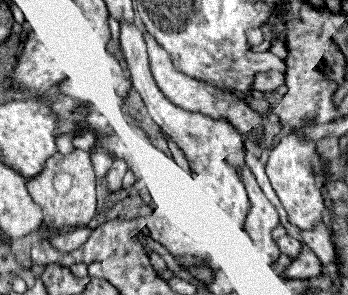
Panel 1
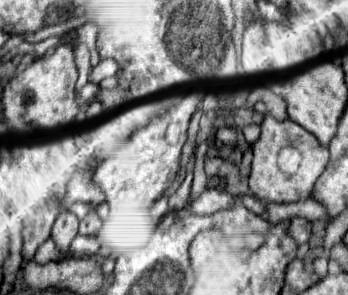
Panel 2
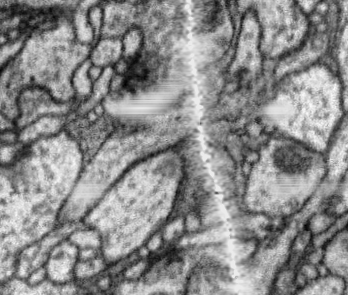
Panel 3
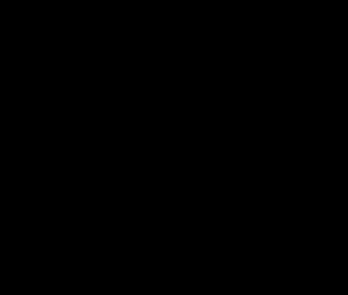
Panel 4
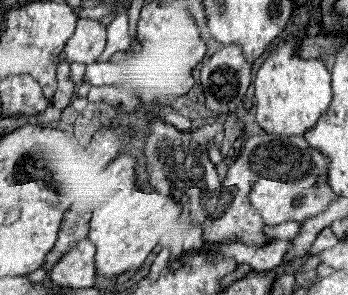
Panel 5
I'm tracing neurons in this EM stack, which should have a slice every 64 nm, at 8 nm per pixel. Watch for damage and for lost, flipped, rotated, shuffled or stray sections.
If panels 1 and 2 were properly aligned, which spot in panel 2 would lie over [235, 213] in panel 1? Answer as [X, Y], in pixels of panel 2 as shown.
[118, 185]

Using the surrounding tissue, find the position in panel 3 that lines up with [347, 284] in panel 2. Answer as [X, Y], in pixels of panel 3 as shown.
[341, 290]

